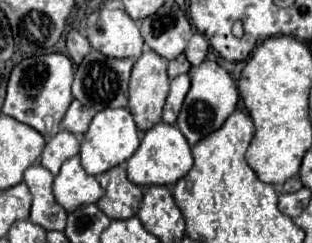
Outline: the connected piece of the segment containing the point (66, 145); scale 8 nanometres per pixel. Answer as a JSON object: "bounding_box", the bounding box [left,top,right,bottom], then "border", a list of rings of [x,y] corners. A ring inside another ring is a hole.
{"bounding_box":[41,131,79,175],"border":[[[59,131],[55,137],[51,137],[43,149],[41,165],[47,167],[53,175],[59,173],[63,161],[79,153],[79,139],[69,131]]]}

